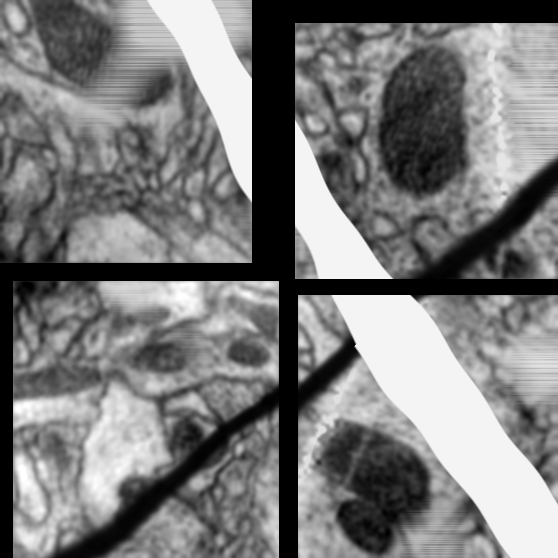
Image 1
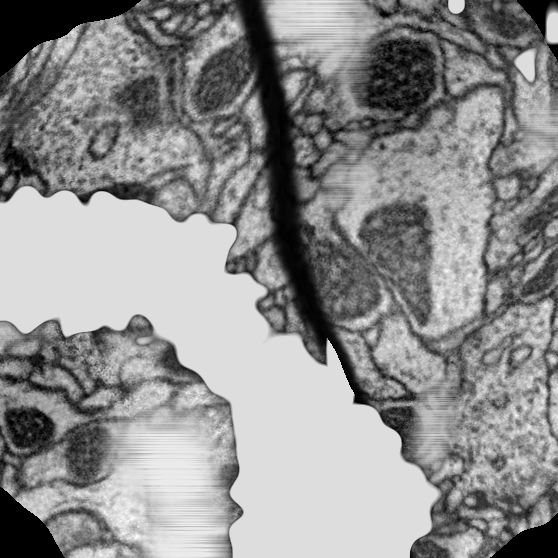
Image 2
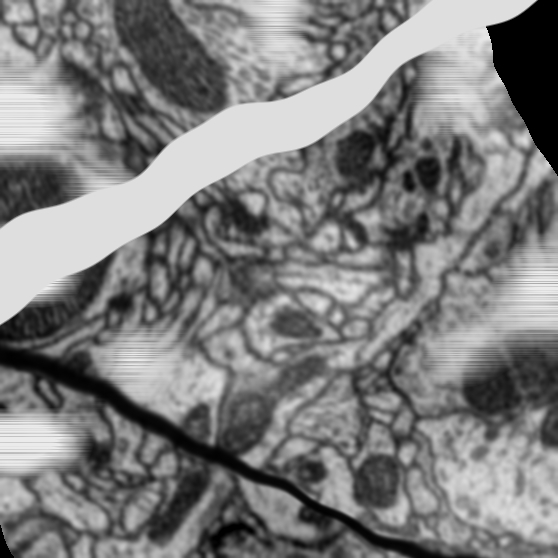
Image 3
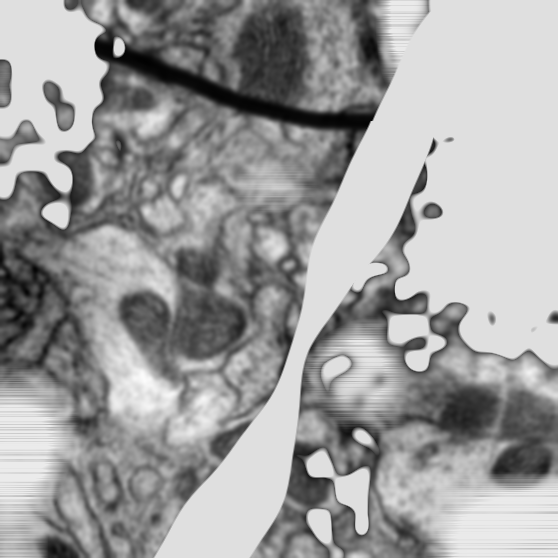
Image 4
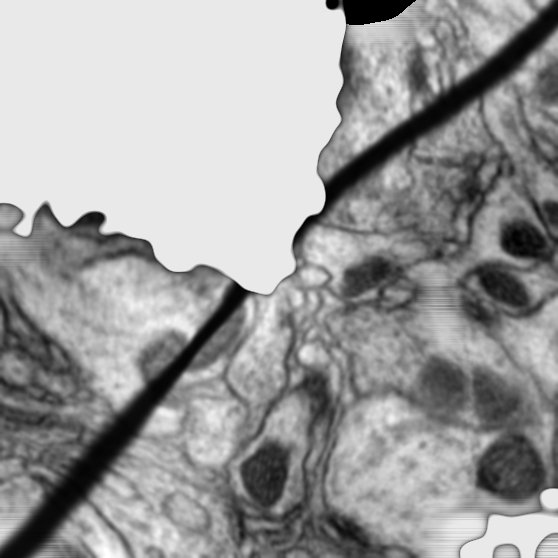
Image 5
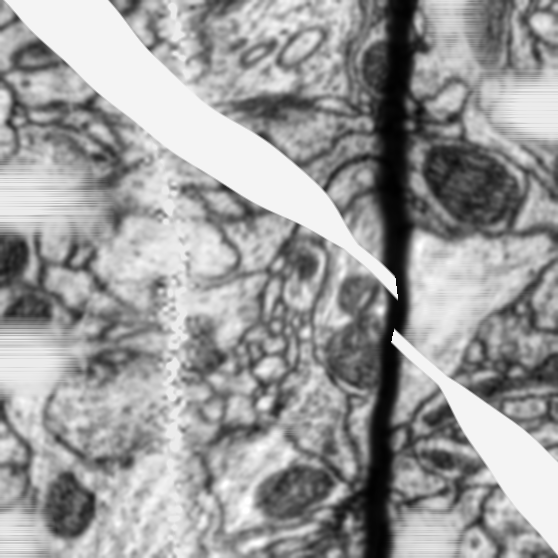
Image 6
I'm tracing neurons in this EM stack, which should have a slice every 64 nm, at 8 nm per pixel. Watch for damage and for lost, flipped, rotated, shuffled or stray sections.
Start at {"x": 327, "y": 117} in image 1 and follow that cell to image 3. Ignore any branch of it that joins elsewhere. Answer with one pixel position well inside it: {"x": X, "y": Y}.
{"x": 90, "y": 125}

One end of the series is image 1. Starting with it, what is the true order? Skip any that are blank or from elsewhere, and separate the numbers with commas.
1, 3, 4, 5, 2, 6

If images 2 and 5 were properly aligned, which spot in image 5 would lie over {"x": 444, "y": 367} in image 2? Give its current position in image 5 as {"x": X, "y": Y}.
{"x": 184, "y": 451}

